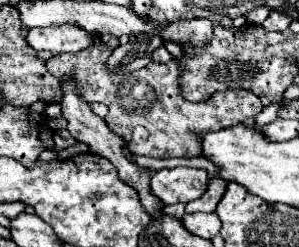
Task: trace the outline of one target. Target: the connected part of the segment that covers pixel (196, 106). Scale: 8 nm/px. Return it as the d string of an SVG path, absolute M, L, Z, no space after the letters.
M97 37L93 49L81 53L55 55L47 61L49 71L55 77L73 75L79 93L85 101L101 101L109 107L105 117L107 127L125 141L125 147L137 155L149 155L157 159L169 157L199 157L203 155L201 141L209 131L221 131L233 125L243 123L249 129L255 129L255 117L261 113L263 105L259 97L245 89L233 89L215 93L205 103L191 103L181 95L181 75L185 67L173 59L165 65L149 63L145 69L139 69L129 75L113 75L105 69L105 59L119 46L116 37Z

